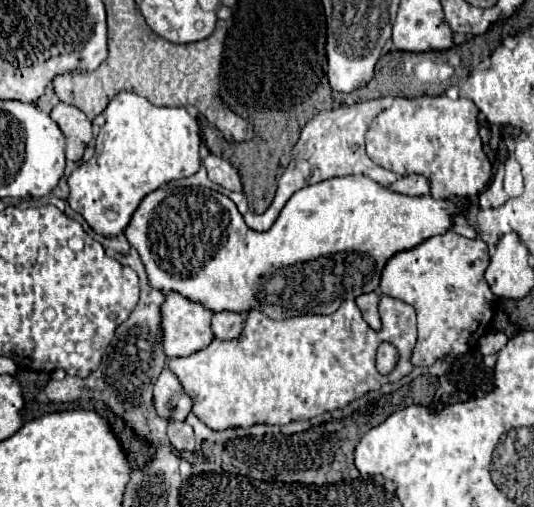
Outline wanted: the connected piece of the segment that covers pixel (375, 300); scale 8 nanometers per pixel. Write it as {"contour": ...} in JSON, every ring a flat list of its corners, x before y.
{"contour":[[369,292,369,294,361,294,359,298,355,298,359,310,363,312,363,318,365,322,373,328,373,330,379,330,381,328,381,320,379,320,379,312,377,312,377,304,379,304,379,296,375,292]]}

